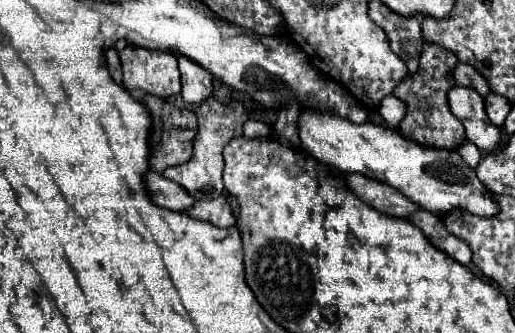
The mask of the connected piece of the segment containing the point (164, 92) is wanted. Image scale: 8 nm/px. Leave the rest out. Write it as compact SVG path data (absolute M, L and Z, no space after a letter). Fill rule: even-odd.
M126 47L120 53L122 81L128 91L144 89L150 95L168 99L180 93L178 61L172 53Z

